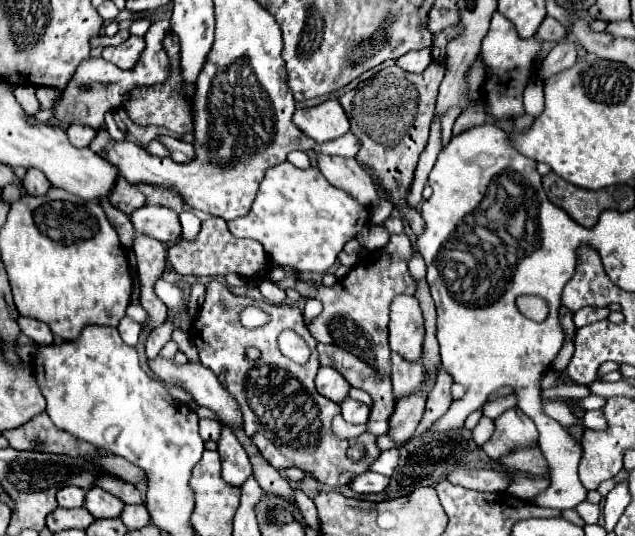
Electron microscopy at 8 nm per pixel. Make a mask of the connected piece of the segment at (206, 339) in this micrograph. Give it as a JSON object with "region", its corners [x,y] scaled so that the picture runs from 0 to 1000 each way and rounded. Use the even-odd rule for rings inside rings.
{"region":[[[342,519],[329,522],[323,530],[323,563],[310,586],[310,593],[304,597],[301,604],[301,627],[304,627],[304,642],[313,649],[313,668],[317,668],[317,679],[326,683],[329,690],[335,690],[354,716],[357,724],[364,728],[364,735],[370,739],[370,746],[376,746],[376,757],[380,757],[380,769],[383,769],[383,799],[386,799],[386,810],[398,821],[398,828],[411,840],[414,854],[433,869],[433,873],[455,873],[455,869],[468,869],[487,884],[496,884],[496,892],[509,903],[518,903],[518,907],[531,907],[531,903],[550,903],[556,896],[556,888],[569,884],[569,881],[578,881],[578,869],[581,862],[587,862],[597,847],[594,840],[594,828],[591,828],[591,813],[584,810],[569,810],[565,817],[556,817],[556,821],[534,821],[531,813],[524,813],[521,806],[521,780],[528,772],[534,772],[534,754],[509,743],[499,724],[496,724],[496,698],[499,698],[499,687],[502,687],[502,672],[499,672],[499,653],[496,653],[496,631],[483,619],[480,604],[477,604],[477,590],[474,590],[474,578],[468,571],[452,571],[452,567],[420,567],[420,563],[405,563],[392,552],[373,552],[361,541],[357,530],[345,526]],[[389,571],[408,571],[411,578],[417,578],[427,597],[411,608],[411,612],[386,612],[380,604],[380,578],[389,575]],[[458,612],[465,623],[471,623],[480,642],[487,646],[490,653],[490,675],[480,675],[480,679],[468,679],[461,672],[455,672],[452,664],[443,660],[439,653],[439,642],[436,642],[436,631],[446,616]],[[389,649],[405,649],[411,657],[411,664],[402,672],[402,675],[392,675],[386,668],[386,653]],[[550,832],[572,832],[575,836],[575,851],[569,858],[553,858],[546,851],[546,836]]]}

